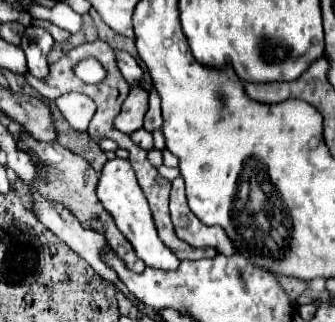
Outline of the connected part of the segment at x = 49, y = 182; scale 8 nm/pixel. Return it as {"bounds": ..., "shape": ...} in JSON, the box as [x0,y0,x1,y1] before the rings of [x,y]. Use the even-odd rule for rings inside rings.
{"bounds":[18,127,146,273],"shape":[[[20,127],[20,139],[18,145],[22,147],[22,151],[34,151],[36,157],[40,159],[42,167],[44,167],[44,173],[42,173],[42,179],[38,181],[38,191],[50,199],[58,199],[58,203],[64,203],[64,207],[68,207],[76,217],[78,221],[84,225],[84,227],[90,227],[98,233],[102,233],[108,243],[112,245],[112,249],[116,251],[116,255],[128,265],[128,269],[136,271],[136,273],[142,273],[146,269],[144,261],[136,257],[132,245],[128,243],[128,239],[124,239],[124,235],[120,233],[120,229],[116,227],[112,215],[104,209],[104,205],[100,203],[100,199],[96,197],[96,183],[98,183],[98,175],[96,171],[86,163],[84,157],[68,151],[66,147],[62,147],[60,143],[40,143],[36,139],[32,139],[24,127]]]}

